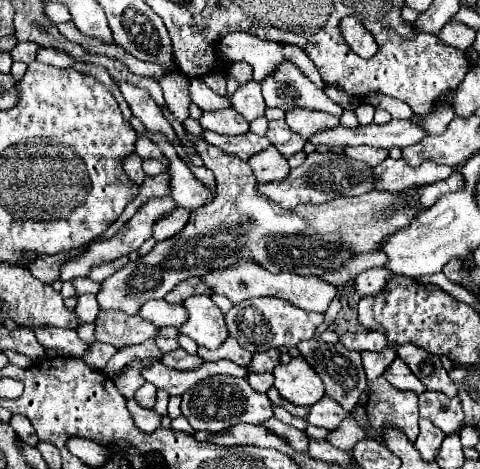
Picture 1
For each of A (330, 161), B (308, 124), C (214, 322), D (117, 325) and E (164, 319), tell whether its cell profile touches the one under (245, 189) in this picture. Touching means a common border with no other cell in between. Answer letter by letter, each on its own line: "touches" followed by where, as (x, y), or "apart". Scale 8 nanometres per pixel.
A: touches (306, 203)
B: apart
C: apart
D: touches (119, 311)
E: touches (147, 300)

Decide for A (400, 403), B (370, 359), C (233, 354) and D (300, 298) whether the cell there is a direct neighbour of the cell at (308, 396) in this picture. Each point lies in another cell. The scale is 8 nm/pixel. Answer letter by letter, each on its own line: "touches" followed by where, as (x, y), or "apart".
A: apart
B: apart
C: apart
D: apart

